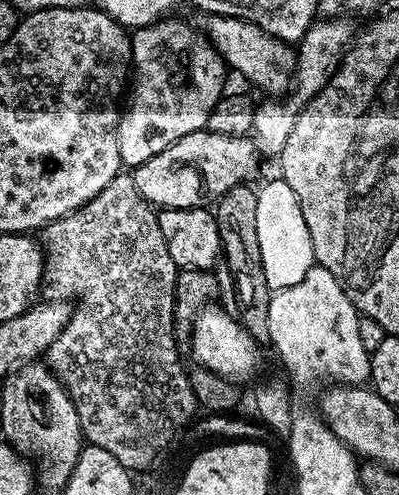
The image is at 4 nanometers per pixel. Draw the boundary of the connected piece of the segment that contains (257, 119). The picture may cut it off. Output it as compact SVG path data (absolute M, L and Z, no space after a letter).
M339 16L331 19L321 19L315 21L310 26L308 32L298 43L296 48L295 57L295 73L292 79L291 88L287 91L287 94L281 98L266 98L263 103L260 102L254 110L253 114L253 126L251 128L251 137L254 139L254 144L257 147L261 155L277 157L281 155L284 148L284 144L287 143L288 135L292 132L292 127L298 119L299 112L326 86L327 80L330 79L334 71L337 70L337 66L340 63L343 54L349 47L354 38L354 31L352 32L352 26L348 22L349 19Z

